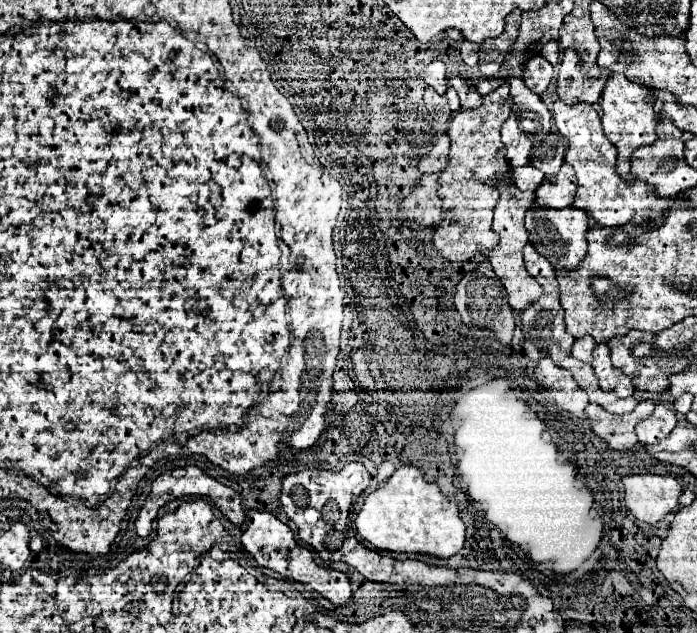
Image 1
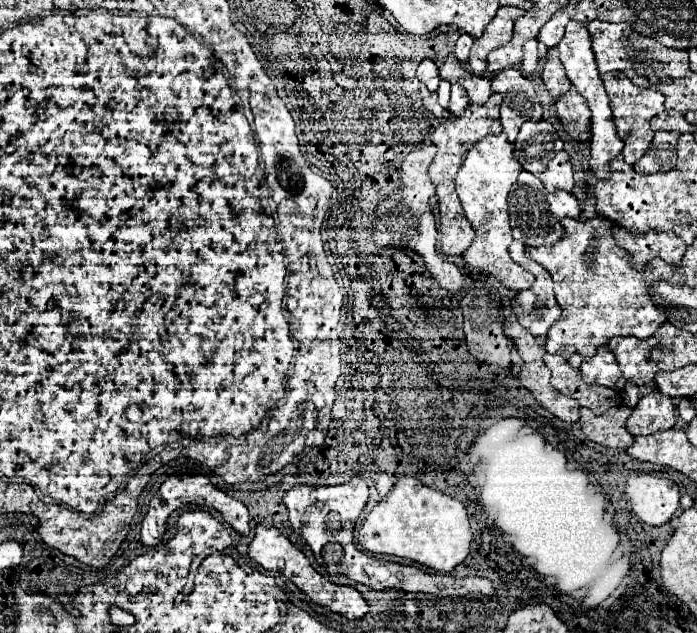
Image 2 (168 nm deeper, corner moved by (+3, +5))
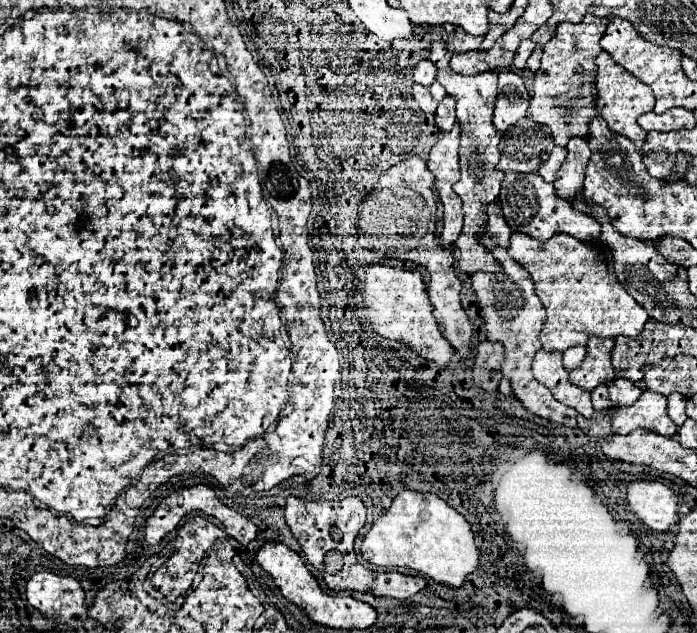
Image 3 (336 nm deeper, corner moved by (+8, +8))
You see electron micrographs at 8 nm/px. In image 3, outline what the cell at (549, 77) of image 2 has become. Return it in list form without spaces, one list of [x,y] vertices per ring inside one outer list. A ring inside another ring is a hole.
[[[588,17],[580,23],[560,23],[556,35],[542,47],[542,65],[536,71],[534,79],[534,95],[530,99],[528,115],[536,123],[544,123],[550,127],[554,143],[566,145],[570,137],[586,135],[588,121],[594,117],[594,99],[596,99],[596,63],[594,59],[602,51],[598,41],[606,33],[608,19]]]

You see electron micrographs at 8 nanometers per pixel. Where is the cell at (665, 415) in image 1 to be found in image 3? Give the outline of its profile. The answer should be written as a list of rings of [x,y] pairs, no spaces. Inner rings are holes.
[[[644,391],[634,405],[612,409],[612,429],[618,435],[628,435],[634,429],[650,429],[660,435],[672,437],[676,433],[674,421],[666,413],[668,399],[654,391]]]

